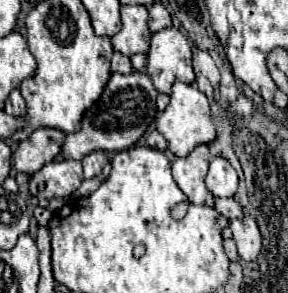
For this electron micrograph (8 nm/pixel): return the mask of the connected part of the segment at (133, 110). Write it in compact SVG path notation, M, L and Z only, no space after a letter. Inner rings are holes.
M132 72L132 74L112 74L102 96L94 102L90 110L84 112L80 128L76 132L66 134L62 156L66 160L82 160L94 150L104 152L120 152L130 148L138 142L138 138L146 132L148 124L156 116L156 88L152 86L152 80L144 72Z

